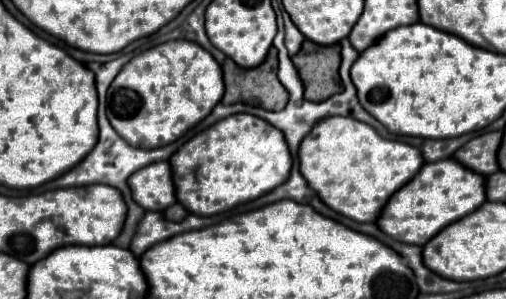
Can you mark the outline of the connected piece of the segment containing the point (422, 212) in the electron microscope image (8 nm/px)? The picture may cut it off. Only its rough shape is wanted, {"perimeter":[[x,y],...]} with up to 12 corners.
{"perimeter":[[425,163],[377,217],[383,233],[425,245],[487,201],[483,175]]}

